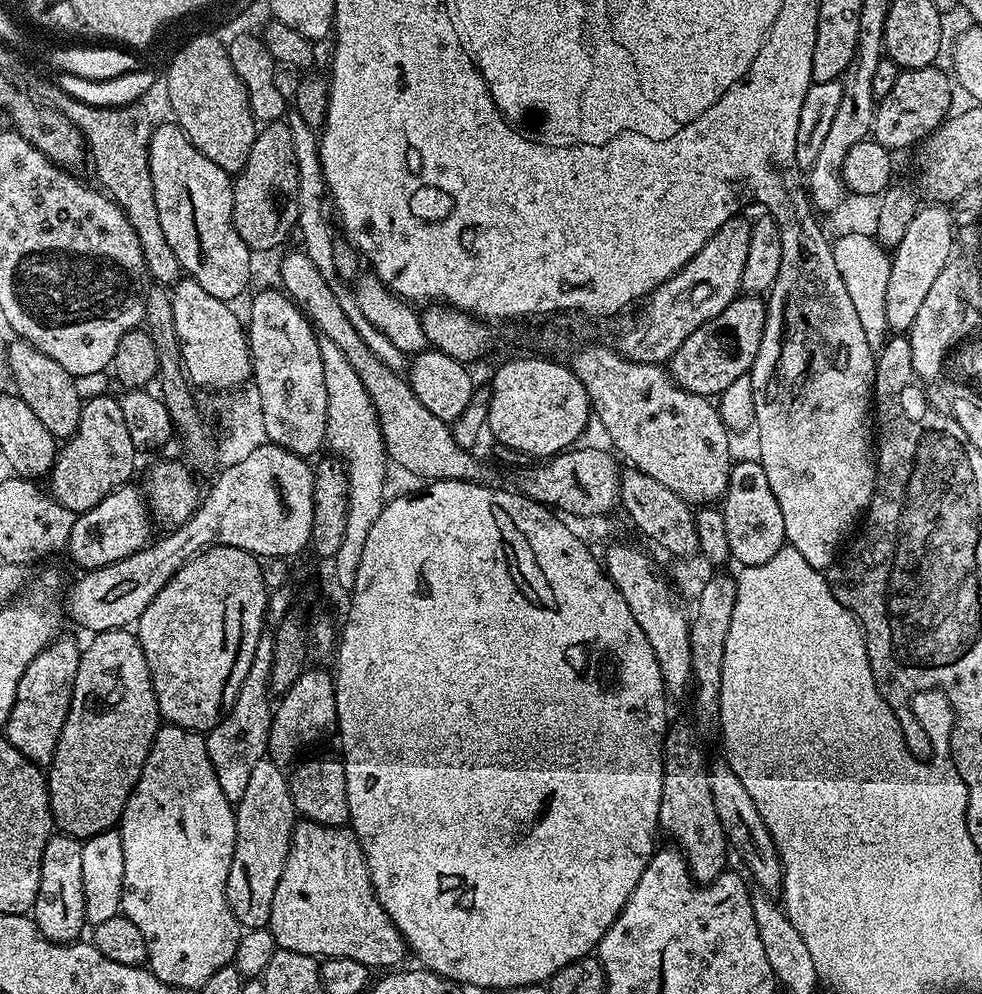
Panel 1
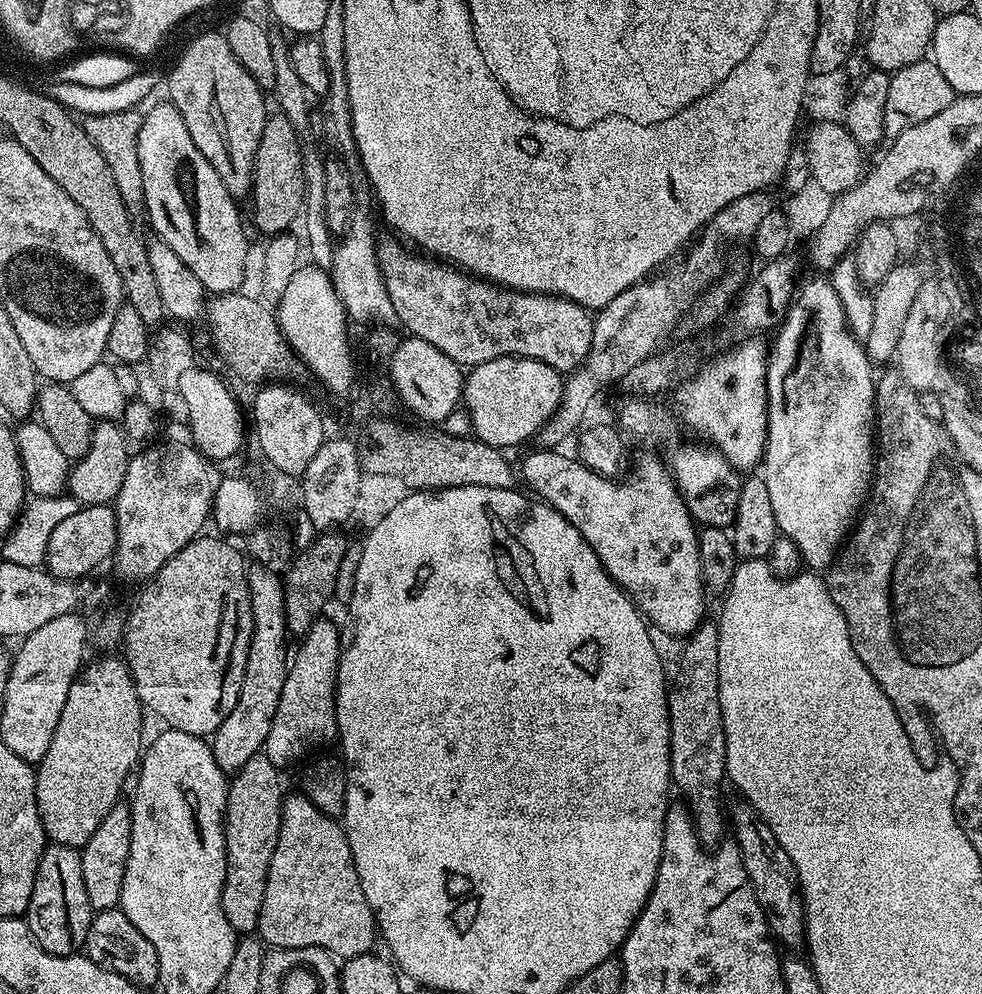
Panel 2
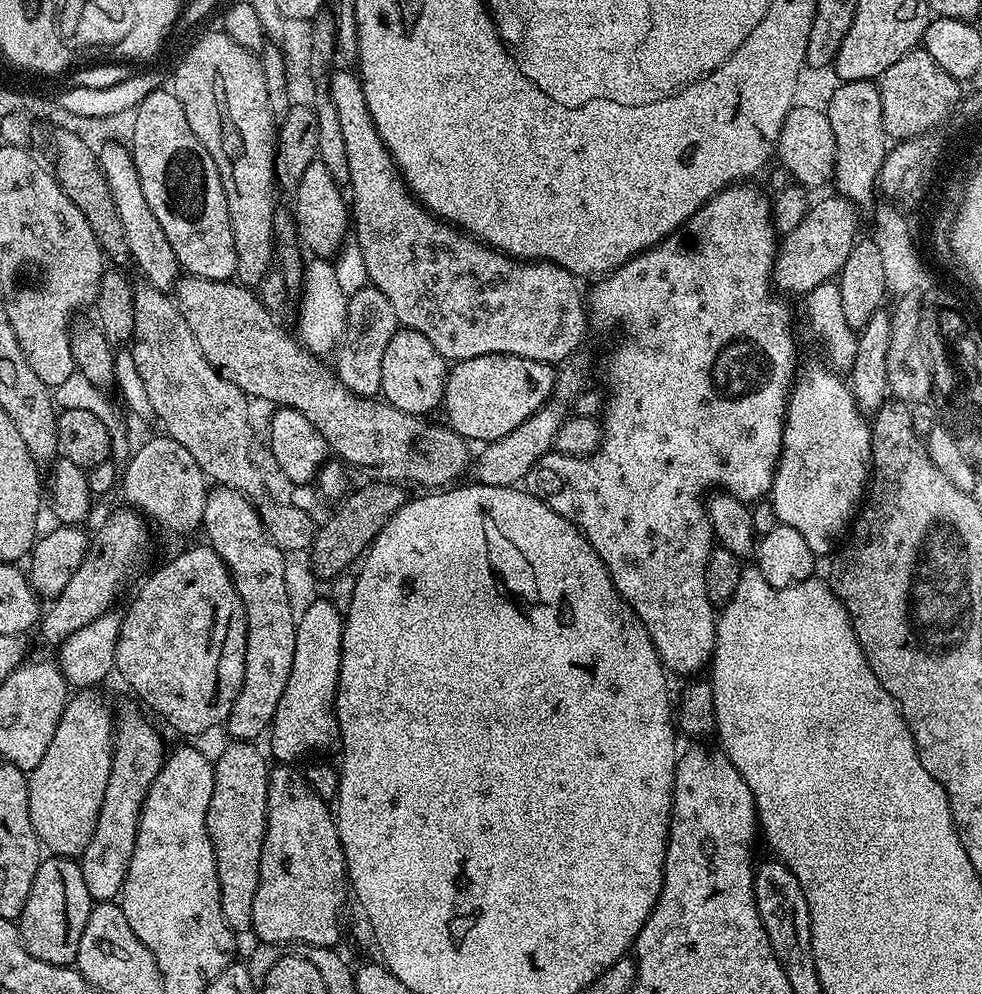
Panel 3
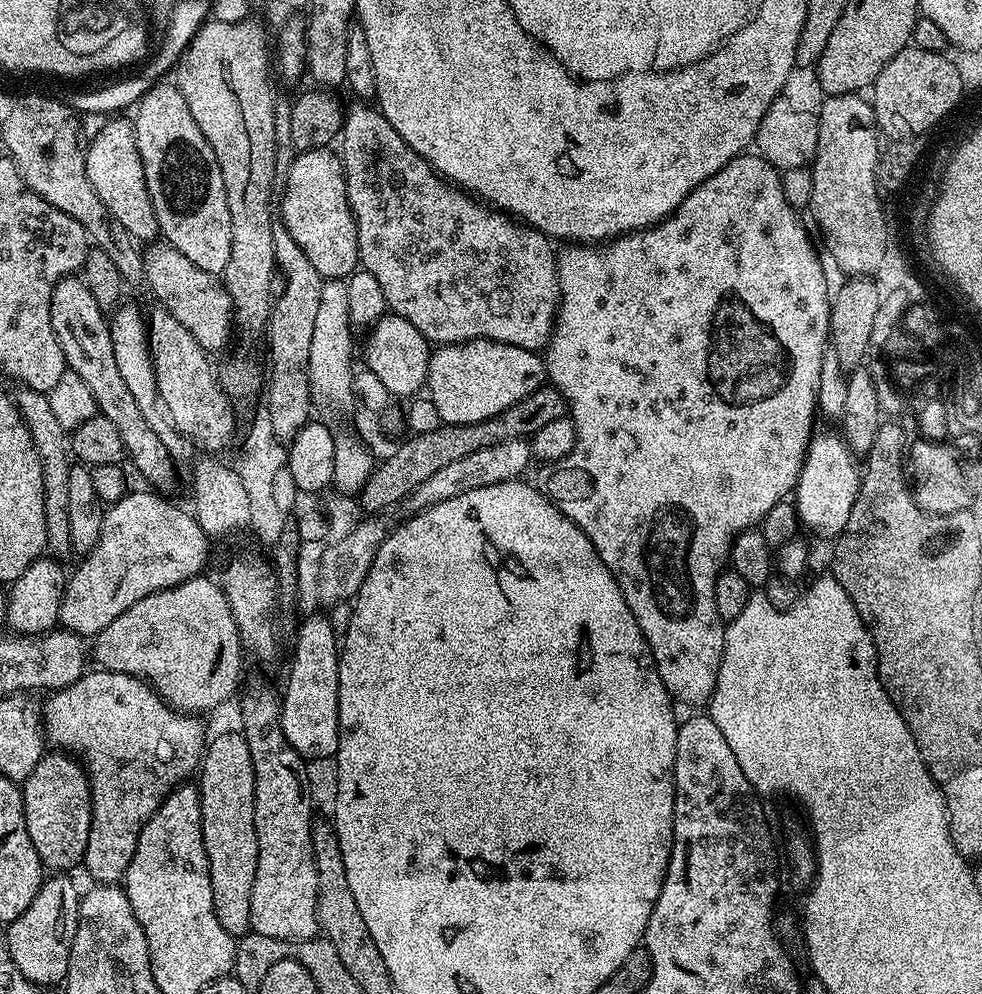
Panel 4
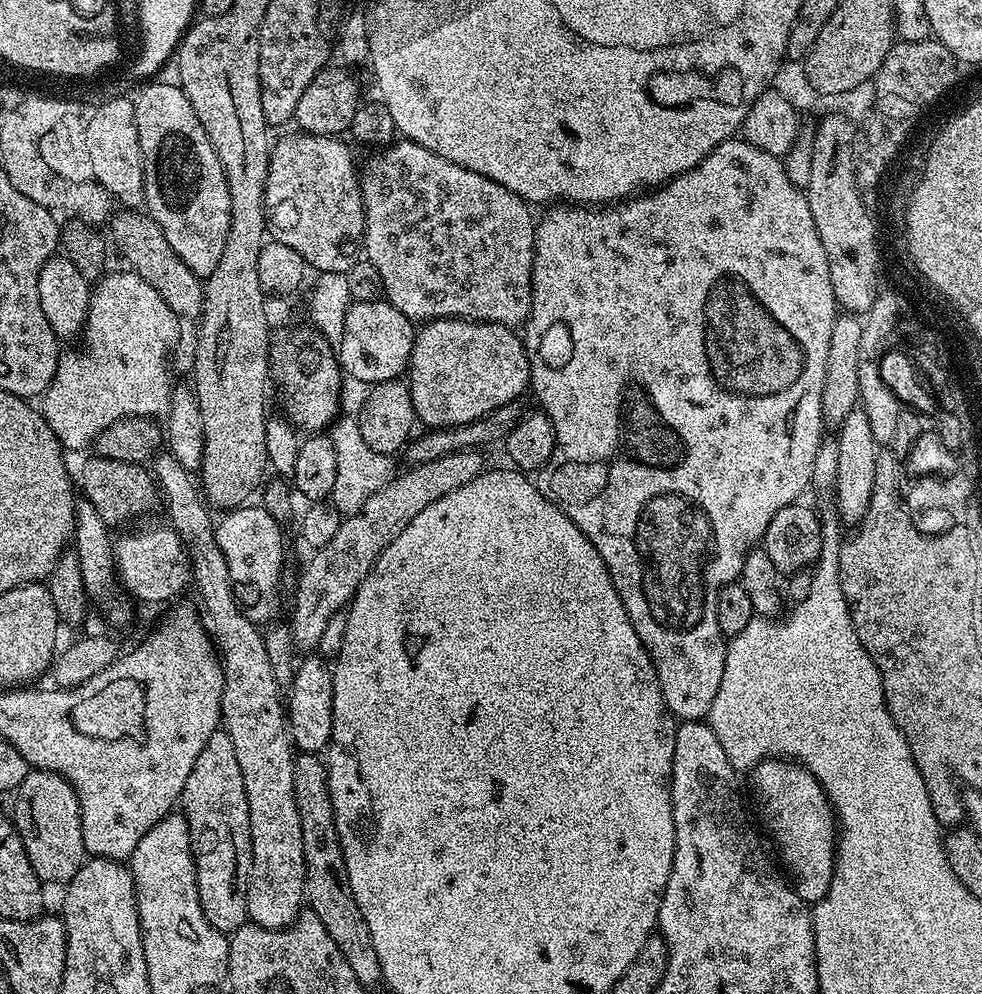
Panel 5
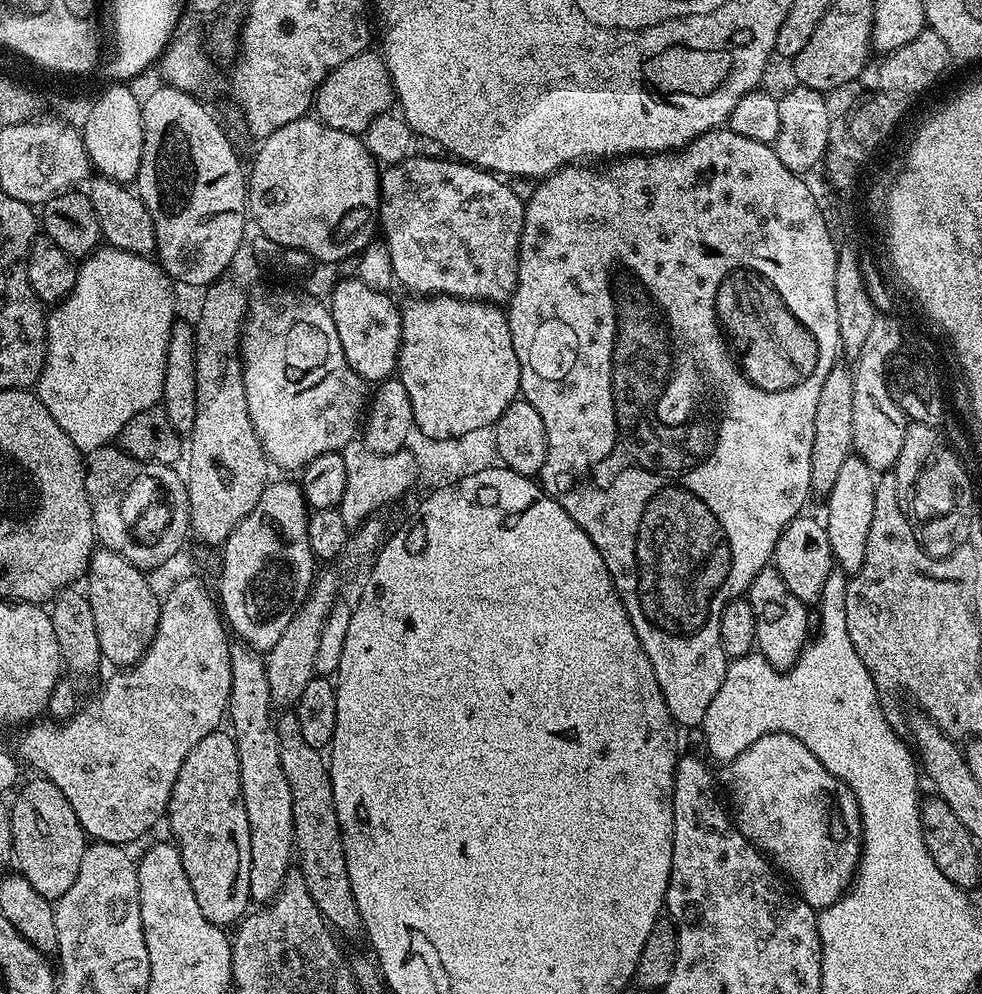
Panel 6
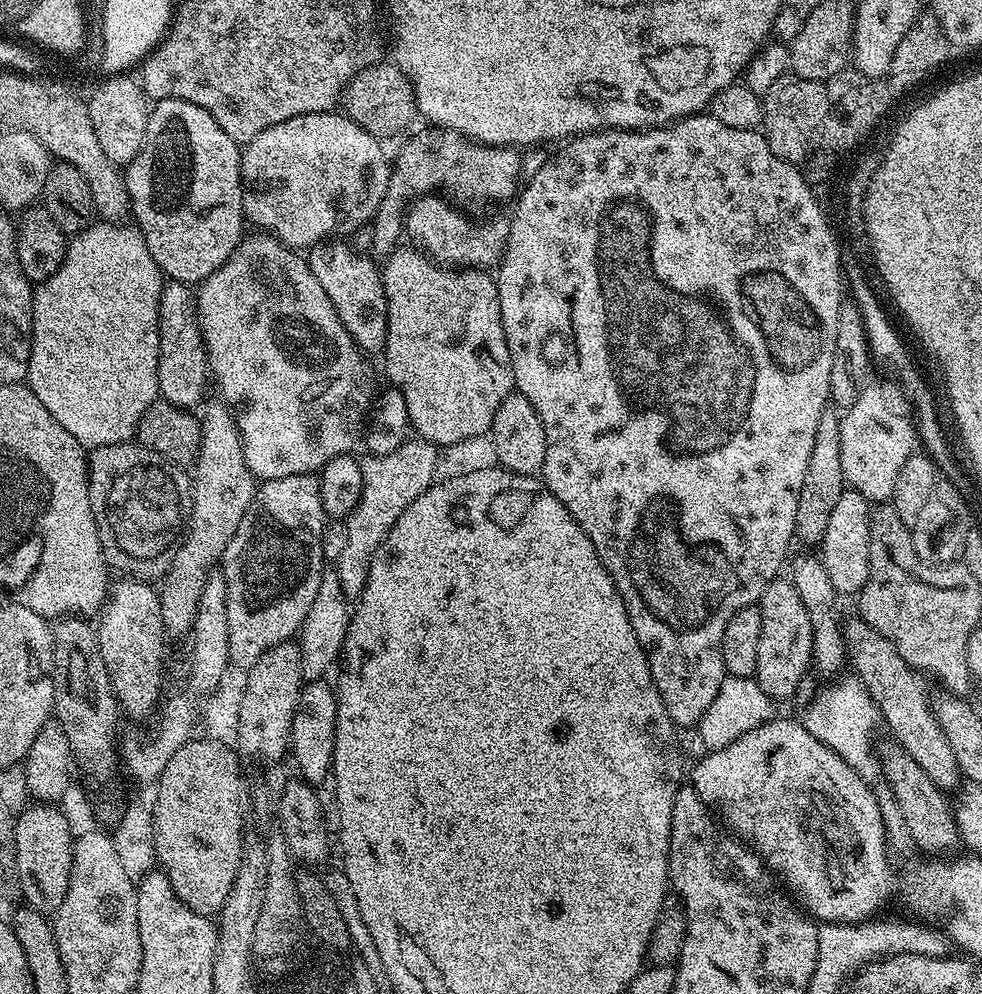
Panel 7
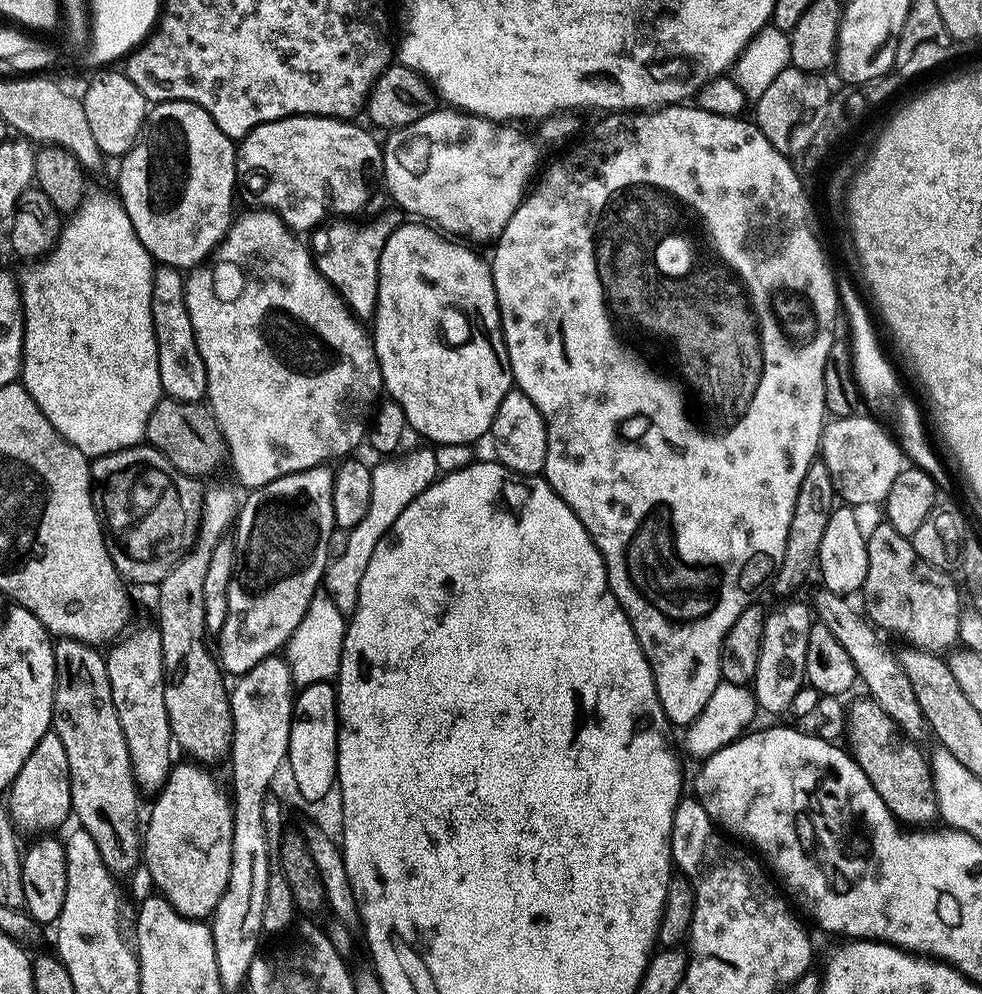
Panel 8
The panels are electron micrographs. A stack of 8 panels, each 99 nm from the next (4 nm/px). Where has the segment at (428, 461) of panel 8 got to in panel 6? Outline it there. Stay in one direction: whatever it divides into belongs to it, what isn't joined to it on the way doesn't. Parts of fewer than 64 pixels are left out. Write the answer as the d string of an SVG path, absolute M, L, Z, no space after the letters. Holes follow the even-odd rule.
M363 439L351 440L342 448L341 456L346 467L346 491L342 496L339 511L349 528L359 527L373 517L380 508L396 501L419 479L414 456L405 448L390 455L376 454L365 446Z

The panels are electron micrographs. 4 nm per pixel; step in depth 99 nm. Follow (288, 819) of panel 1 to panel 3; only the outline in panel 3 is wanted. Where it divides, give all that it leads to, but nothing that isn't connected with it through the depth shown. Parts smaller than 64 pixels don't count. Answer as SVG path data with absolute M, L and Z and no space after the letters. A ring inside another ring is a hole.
M232 740L228 742L228 745L220 752L220 757L215 757L214 760L214 794L210 794L210 806L208 807L208 813L206 814L206 830L210 834L210 842L214 846L214 858L216 859L216 869L218 870L218 890L220 891L220 905L222 906L222 918L226 918L228 925L232 927L233 933L241 934L240 932L248 932L252 927L252 915L254 914L254 894L258 890L258 874L260 873L260 859L262 858L262 842L264 841L264 835L266 834L266 806L268 805L268 773L270 771L269 761L266 759L264 761L264 756L262 753L256 749L257 745L255 743L249 742L247 740Z

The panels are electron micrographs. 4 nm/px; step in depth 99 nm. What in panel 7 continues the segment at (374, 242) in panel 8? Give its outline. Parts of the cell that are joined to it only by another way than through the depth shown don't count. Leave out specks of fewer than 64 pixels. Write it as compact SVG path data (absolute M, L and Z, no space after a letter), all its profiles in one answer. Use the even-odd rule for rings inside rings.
M340 238L313 244L307 249L306 259L314 278L318 278L322 290L326 290L326 298L330 298L342 326L346 326L346 334L354 338L361 352L379 353L386 342L388 307L384 278L377 261L371 255L363 256L362 253L355 252L348 242Z

